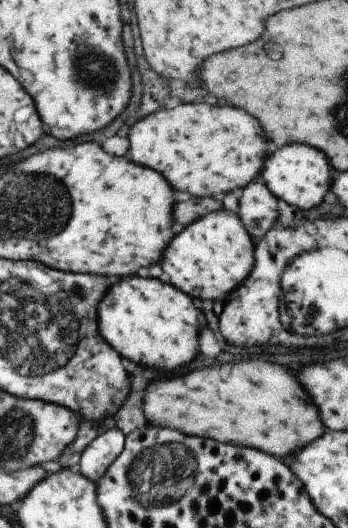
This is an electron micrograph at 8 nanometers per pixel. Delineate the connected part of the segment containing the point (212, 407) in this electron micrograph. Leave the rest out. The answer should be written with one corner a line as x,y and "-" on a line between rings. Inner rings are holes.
261,360
215,364
155,380
145,386
141,400
143,418
153,426
213,438
221,444
249,446
278,459
295,450
295,446
315,440
323,432
317,410
297,380
285,368
-
163,382
171,384
163,386

